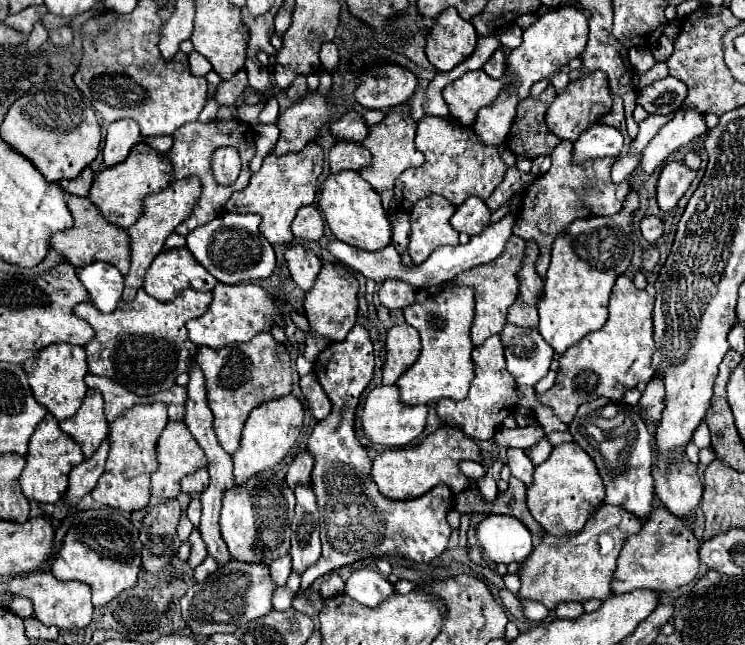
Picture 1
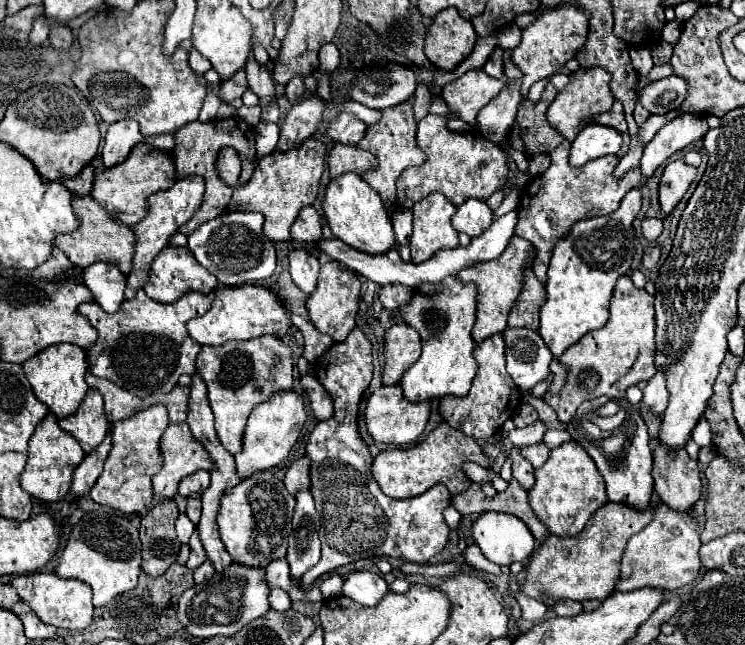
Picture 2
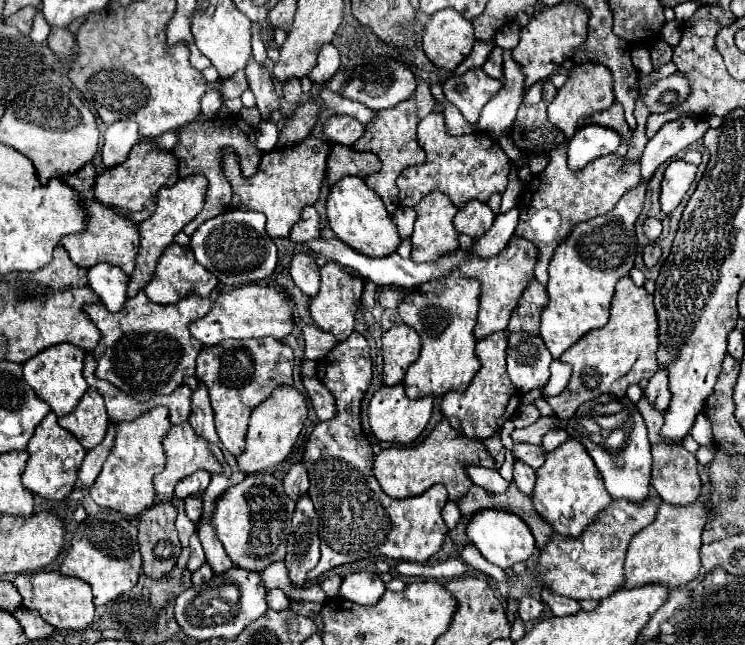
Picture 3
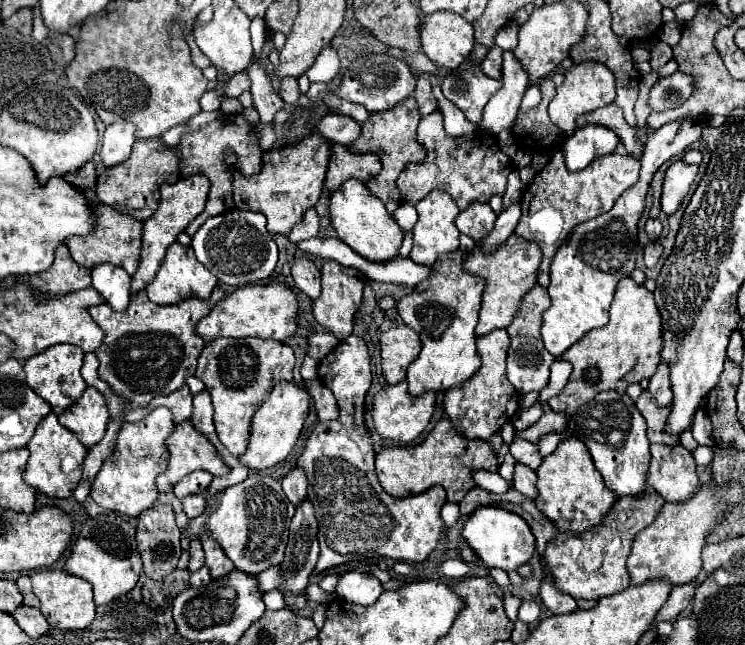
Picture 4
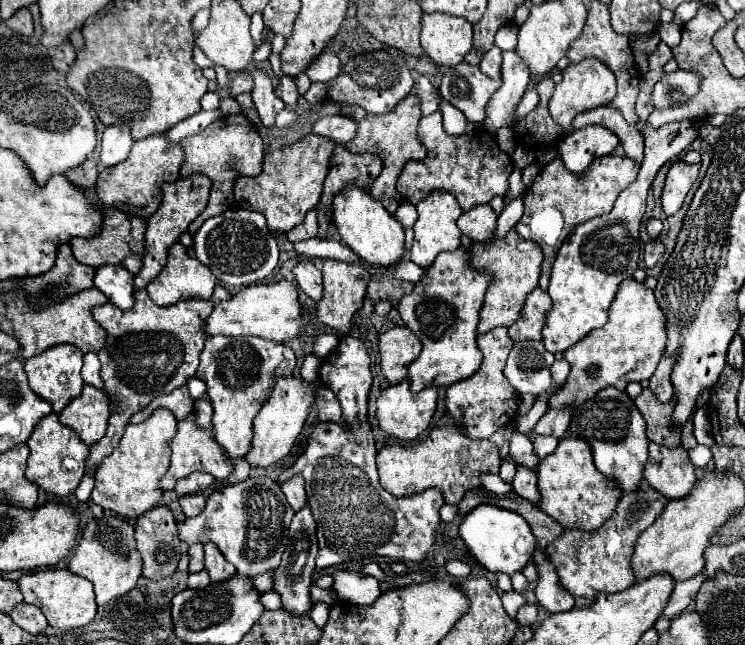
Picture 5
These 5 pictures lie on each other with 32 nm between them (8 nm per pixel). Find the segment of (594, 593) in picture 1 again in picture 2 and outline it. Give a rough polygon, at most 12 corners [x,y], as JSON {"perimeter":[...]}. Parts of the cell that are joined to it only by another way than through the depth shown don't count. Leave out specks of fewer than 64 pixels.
{"perimeter":[[594,512],[580,536],[546,536],[526,564],[522,594],[544,602],[614,592],[640,516]]}

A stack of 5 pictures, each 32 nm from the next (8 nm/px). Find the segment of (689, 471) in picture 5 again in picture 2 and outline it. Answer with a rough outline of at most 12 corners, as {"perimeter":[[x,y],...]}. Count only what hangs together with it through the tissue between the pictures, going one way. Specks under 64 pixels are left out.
{"perimeter":[[654,448],[654,490],[674,512],[702,498],[698,464]]}

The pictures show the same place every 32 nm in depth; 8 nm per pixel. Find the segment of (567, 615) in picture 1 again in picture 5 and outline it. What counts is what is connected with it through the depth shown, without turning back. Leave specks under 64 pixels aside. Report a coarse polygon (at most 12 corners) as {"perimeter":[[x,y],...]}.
{"perimeter":[[536,550],[538,602],[548,612],[568,612],[574,596],[564,592],[544,552]]}

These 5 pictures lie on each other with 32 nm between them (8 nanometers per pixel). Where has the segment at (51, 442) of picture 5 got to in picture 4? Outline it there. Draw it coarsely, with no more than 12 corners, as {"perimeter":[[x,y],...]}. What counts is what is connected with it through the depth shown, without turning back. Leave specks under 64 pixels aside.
{"perimeter":[[50,412],[28,442],[24,482],[70,498],[88,450]]}

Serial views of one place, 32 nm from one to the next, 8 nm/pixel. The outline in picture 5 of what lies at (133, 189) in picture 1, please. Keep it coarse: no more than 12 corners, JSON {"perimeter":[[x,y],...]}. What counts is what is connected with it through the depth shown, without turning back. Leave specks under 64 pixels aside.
{"perimeter":[[164,136],[134,142],[96,182],[106,206],[148,220],[184,154]]}

